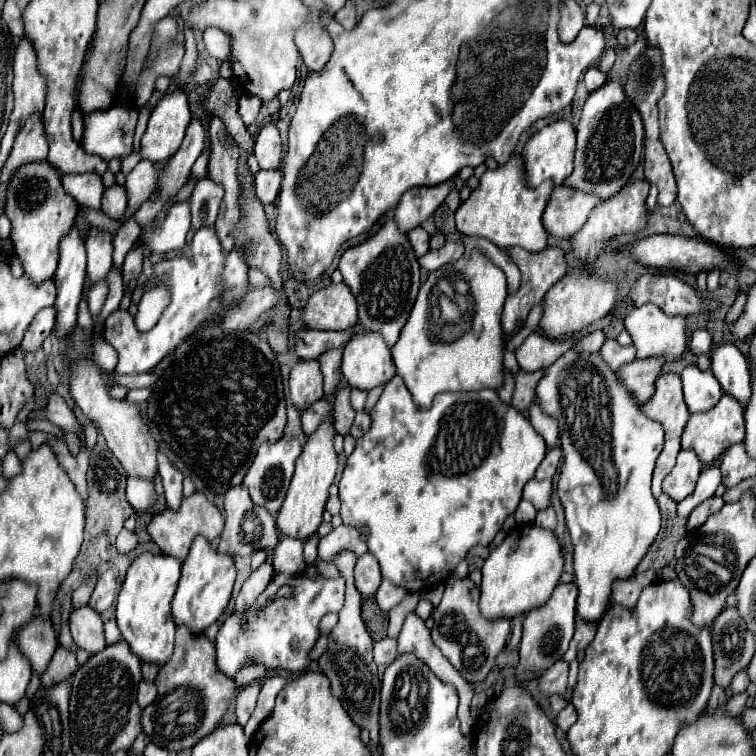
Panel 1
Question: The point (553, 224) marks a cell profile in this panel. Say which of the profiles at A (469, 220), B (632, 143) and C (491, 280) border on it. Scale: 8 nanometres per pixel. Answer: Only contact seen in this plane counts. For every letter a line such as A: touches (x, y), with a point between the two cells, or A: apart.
A: touches (543, 211)
B: touches (583, 192)
C: apart

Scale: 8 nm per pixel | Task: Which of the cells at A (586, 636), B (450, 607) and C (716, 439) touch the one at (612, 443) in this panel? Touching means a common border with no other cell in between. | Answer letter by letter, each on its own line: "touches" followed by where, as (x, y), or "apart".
A: touches (586, 621)
B: apart
C: apart

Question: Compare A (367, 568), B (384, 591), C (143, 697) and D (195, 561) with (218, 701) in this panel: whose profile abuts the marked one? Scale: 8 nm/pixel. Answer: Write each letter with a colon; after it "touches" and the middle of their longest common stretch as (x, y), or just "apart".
A: apart
B: apart
C: touches (156, 697)
D: touches (190, 630)

